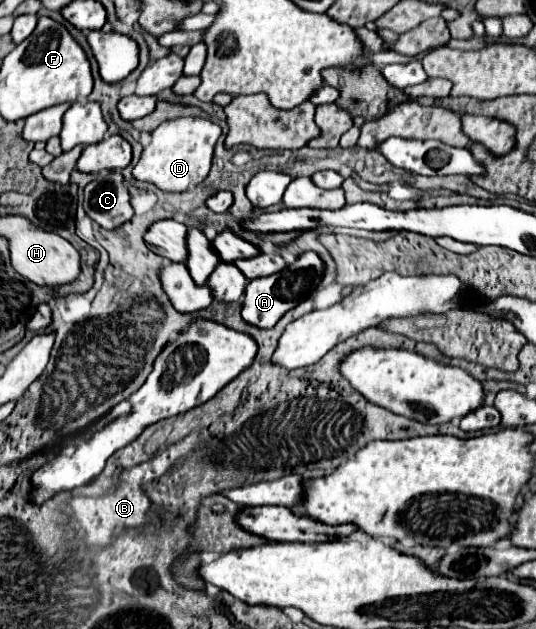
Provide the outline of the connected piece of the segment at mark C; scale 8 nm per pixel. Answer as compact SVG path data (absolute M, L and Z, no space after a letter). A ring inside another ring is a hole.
M110 171L106 177L96 179L84 189L84 209L104 229L116 229L132 219L130 193L126 179L120 171Z

